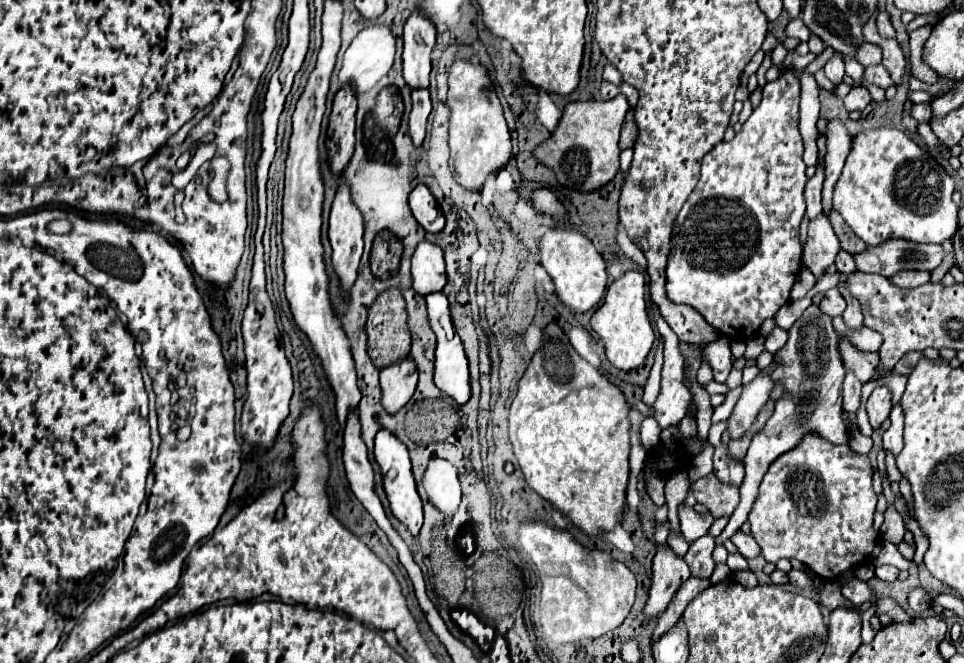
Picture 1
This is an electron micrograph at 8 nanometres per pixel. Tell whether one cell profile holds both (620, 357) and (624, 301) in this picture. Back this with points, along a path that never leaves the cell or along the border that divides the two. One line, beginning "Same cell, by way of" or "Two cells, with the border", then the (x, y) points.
Same cell, by way of (625, 329)

